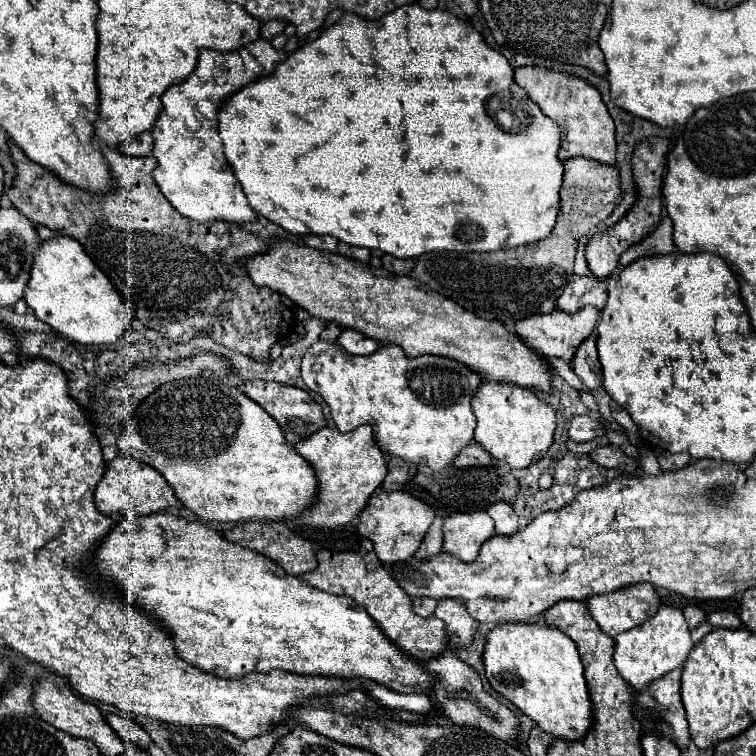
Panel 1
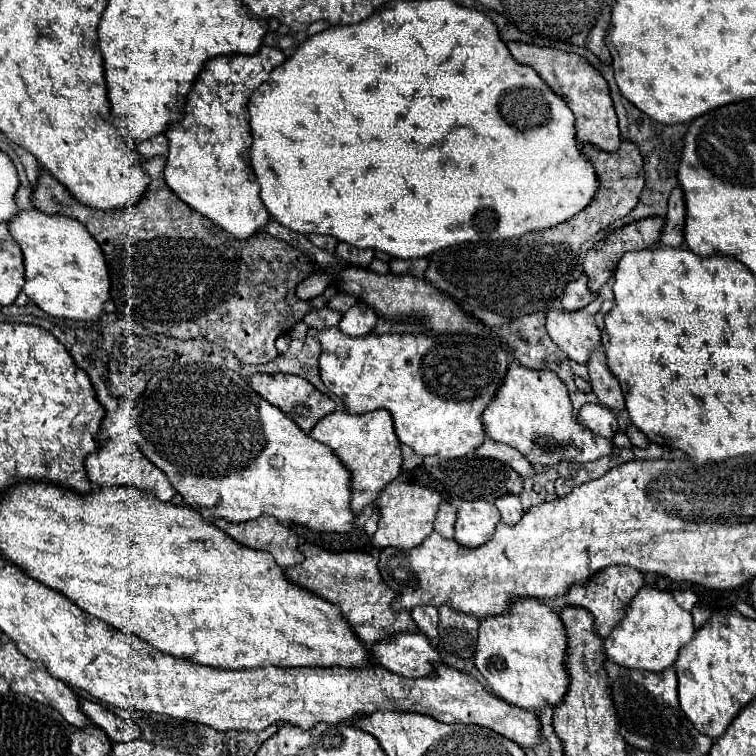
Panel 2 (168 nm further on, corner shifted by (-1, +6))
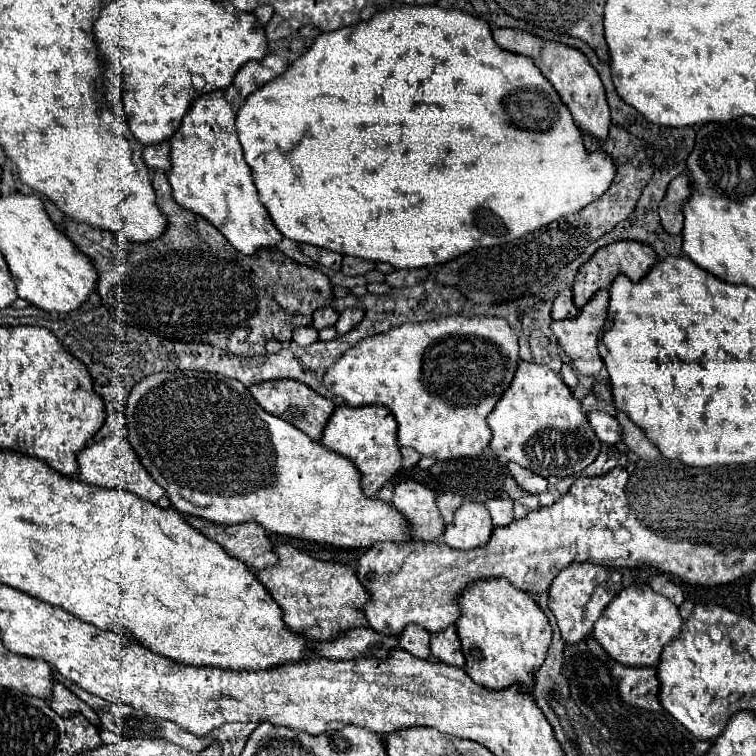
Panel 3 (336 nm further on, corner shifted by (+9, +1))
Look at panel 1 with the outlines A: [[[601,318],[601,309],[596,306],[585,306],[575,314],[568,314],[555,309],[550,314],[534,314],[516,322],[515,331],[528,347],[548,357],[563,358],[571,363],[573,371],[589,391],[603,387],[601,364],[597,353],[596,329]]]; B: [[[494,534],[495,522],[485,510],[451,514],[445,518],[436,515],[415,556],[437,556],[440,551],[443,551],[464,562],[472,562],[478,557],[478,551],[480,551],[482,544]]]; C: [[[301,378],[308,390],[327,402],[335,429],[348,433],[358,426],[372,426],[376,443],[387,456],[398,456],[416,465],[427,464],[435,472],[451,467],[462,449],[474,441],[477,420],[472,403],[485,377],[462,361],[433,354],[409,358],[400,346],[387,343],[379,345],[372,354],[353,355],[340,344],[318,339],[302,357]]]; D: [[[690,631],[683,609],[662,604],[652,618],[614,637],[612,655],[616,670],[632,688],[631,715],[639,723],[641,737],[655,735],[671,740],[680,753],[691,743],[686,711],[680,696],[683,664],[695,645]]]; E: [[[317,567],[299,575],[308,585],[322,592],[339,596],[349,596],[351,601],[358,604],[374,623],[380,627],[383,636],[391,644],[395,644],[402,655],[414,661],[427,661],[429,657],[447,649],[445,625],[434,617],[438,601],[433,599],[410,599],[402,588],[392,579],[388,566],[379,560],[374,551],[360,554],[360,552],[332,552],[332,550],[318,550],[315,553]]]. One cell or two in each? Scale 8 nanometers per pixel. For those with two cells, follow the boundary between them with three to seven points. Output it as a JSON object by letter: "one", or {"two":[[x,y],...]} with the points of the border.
{"A":{"two":[[594,336],[589,336],[577,348],[570,360],[571,362]]},"B":{"two":[[444,518],[442,522],[441,546],[443,550]]},"C":"one","D":{"two":[[682,667],[676,667],[653,679],[641,689],[632,689]]},"E":{"two":[[412,599],[411,607],[418,615],[421,617],[433,616]]}}

